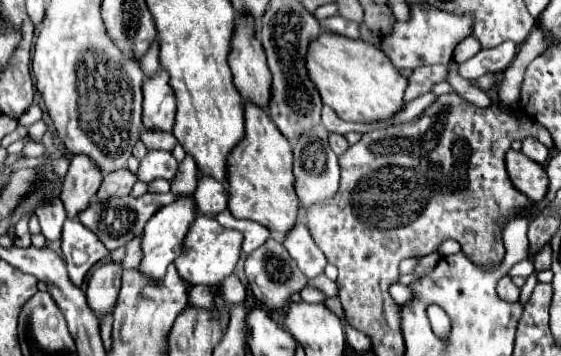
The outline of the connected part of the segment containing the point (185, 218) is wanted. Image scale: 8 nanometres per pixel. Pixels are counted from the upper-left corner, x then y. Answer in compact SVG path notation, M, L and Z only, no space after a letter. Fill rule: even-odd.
M177 197L175 203L161 207L145 225L145 233L141 239L141 251L143 251L143 259L139 263L139 271L143 275L147 275L149 279L161 281L165 277L167 267L175 261L175 257L181 255L181 247L183 247L183 237L189 229L189 225L195 219L195 203L193 197Z

